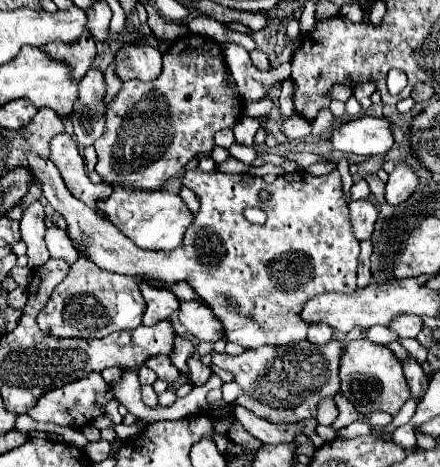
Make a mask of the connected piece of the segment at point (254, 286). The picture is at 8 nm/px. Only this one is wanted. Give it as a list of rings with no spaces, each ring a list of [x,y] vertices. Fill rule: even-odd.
[[[30,155],[30,167],[34,171],[34,175],[38,175],[38,179],[42,179],[42,189],[44,189],[44,197],[46,201],[50,203],[52,209],[56,209],[58,213],[62,213],[68,221],[68,235],[82,247],[82,251],[88,255],[90,261],[94,261],[100,269],[106,269],[106,271],[114,271],[114,273],[120,273],[120,275],[130,275],[130,277],[136,277],[136,279],[152,279],[152,281],[160,281],[160,283],[178,283],[178,281],[186,281],[194,293],[198,295],[198,299],[202,299],[210,309],[212,313],[216,315],[216,319],[220,319],[222,327],[224,327],[224,339],[228,343],[238,343],[246,349],[254,349],[254,323],[256,319],[258,321],[264,321],[266,319],[274,319],[276,323],[276,315],[280,317],[296,317],[302,309],[302,303],[306,303],[308,299],[320,295],[320,293],[354,293],[356,291],[356,265],[358,265],[358,253],[360,253],[360,245],[358,245],[358,239],[354,237],[352,233],[352,225],[350,225],[350,215],[348,215],[348,205],[342,197],[342,181],[340,181],[340,173],[334,171],[330,175],[322,175],[322,177],[314,177],[310,173],[286,173],[286,175],[280,175],[276,177],[274,183],[266,183],[262,177],[254,177],[250,173],[238,173],[238,175],[228,175],[228,173],[220,173],[220,171],[212,171],[212,173],[204,173],[200,169],[192,169],[184,175],[184,187],[188,187],[190,191],[196,193],[196,197],[200,199],[200,211],[194,215],[194,221],[192,225],[186,229],[186,235],[182,239],[182,243],[172,249],[172,251],[146,251],[146,249],[140,249],[136,247],[134,243],[130,243],[130,239],[126,239],[114,225],[110,225],[106,219],[102,219],[94,209],[90,209],[86,203],[78,201],[74,195],[70,195],[70,191],[66,189],[66,185],[62,183],[62,177],[58,175],[58,169],[54,167],[54,163],[50,161],[44,161],[44,159],[38,159],[38,155]],[[260,191],[268,191],[270,199],[268,201],[262,201],[260,199]],[[246,207],[258,207],[262,211],[266,211],[266,223],[262,225],[256,225],[256,223],[250,223],[246,217],[244,217],[244,209]]]

